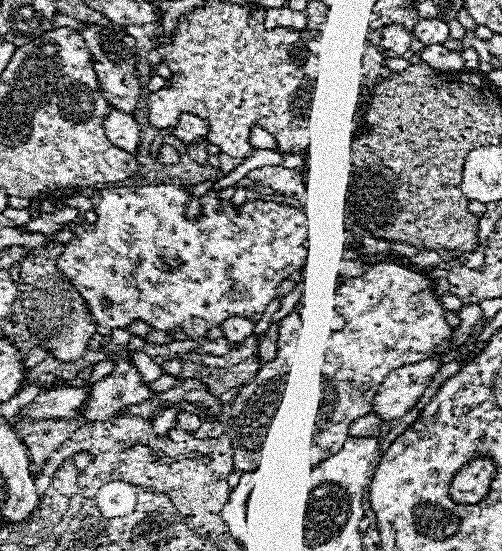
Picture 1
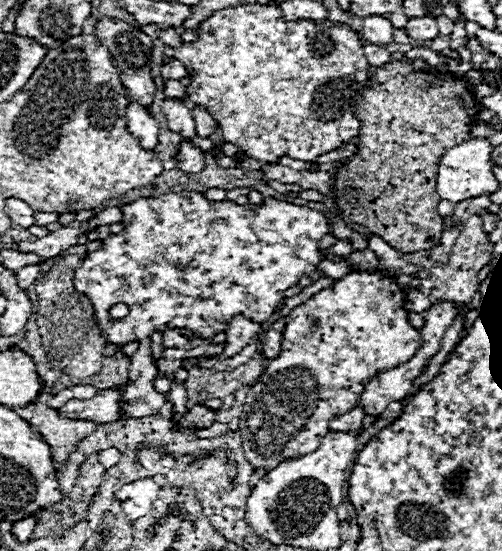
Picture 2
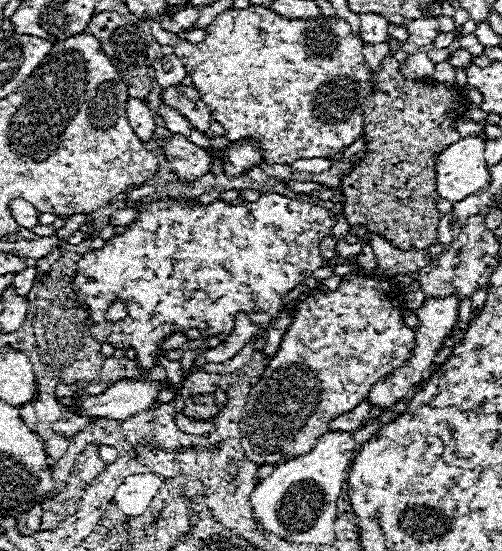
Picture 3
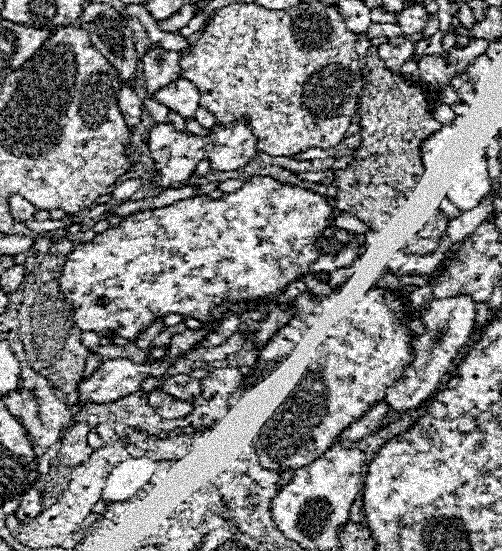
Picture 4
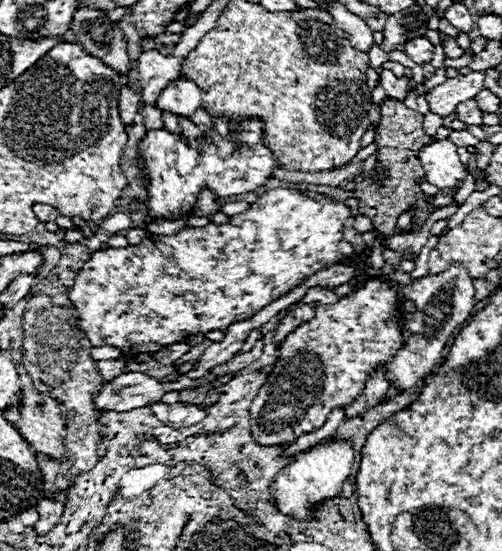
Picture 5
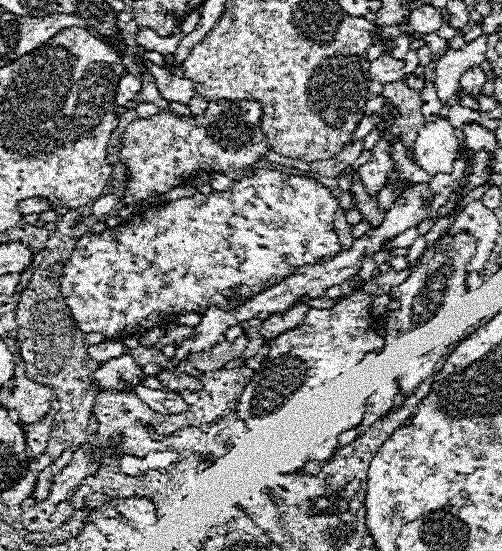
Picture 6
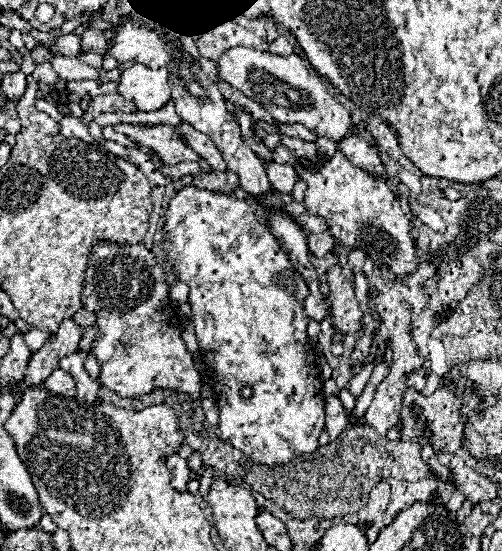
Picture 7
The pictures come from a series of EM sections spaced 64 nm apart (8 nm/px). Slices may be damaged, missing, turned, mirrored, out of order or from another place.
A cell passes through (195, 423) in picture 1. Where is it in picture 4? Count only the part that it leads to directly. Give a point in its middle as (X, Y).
(182, 387)

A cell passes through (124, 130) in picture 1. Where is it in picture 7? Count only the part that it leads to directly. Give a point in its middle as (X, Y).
(61, 381)

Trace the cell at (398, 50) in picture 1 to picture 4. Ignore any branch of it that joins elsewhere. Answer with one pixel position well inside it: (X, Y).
(357, 15)

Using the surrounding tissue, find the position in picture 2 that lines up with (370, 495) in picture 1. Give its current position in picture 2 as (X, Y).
(351, 490)

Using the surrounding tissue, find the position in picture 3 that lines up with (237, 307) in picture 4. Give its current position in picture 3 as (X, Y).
(249, 317)

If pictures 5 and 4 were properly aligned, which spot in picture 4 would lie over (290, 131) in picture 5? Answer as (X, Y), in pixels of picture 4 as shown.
(277, 118)

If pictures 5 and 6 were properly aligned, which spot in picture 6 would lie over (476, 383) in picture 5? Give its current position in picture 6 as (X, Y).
(472, 392)

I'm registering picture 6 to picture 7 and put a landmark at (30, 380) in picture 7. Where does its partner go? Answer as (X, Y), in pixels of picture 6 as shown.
(130, 54)

